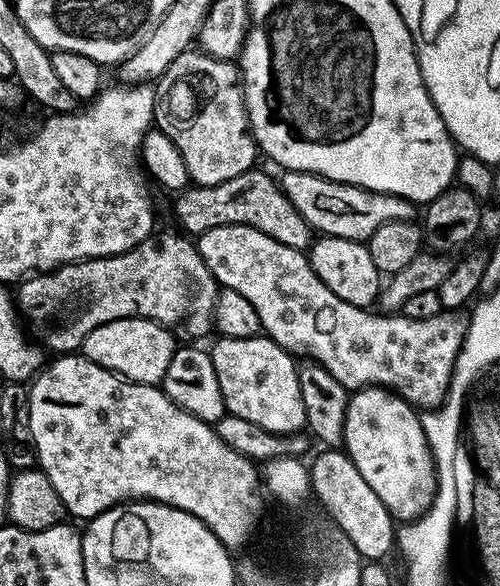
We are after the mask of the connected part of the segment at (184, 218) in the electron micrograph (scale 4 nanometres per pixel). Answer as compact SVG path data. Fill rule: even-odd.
M259 169L246 170L241 172L241 176L233 176L233 180L225 180L221 184L192 185L183 190L175 202L175 218L184 226L182 229L188 235L198 236L218 226L248 226L265 232L265 236L289 248L306 251L313 241L311 226L305 216L289 204L289 196L285 196L282 185Z

